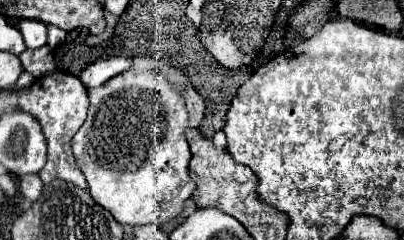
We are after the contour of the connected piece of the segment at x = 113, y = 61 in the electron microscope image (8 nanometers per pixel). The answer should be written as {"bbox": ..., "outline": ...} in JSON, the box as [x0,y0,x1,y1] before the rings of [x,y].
{"bbox":[79,56,133,88],"outline":[[[113,56],[113,58],[107,58],[107,60],[97,60],[95,64],[87,66],[79,78],[81,82],[87,86],[87,88],[93,88],[93,86],[99,86],[103,84],[105,80],[129,70],[133,66],[133,58],[127,58],[127,56]]]}

